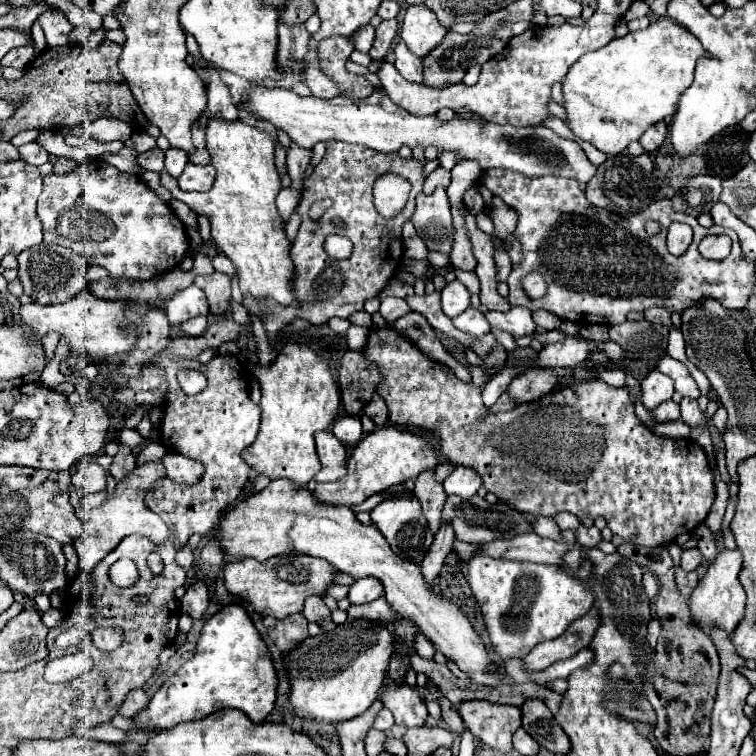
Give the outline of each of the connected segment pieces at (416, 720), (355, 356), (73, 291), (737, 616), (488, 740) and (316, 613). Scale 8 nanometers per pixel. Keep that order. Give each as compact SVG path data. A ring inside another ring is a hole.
M407 684L403 686L387 686L383 696L385 708L389 708L395 716L395 724L415 728L427 724L427 706L423 704L419 690L411 690Z
M345 352L339 370L339 388L347 414L359 416L377 392L379 382L383 382L383 376L377 366L371 366L359 352Z
M39 244L35 248L23 250L17 256L17 260L19 260L19 280L23 284L23 290L39 304L67 302L69 298L77 296L87 286L87 282L85 282L87 262L69 248Z
M723 548L717 554L715 562L709 566L707 574L699 580L697 588L693 590L693 594L689 598L689 610L701 628L705 628L709 624L709 620L719 624L719 628L723 628L727 632L733 632L737 628L739 620L743 618L743 608L745 608L745 590L739 582L741 568L743 568L743 556L739 554L739 550Z
M469 700L459 704L459 714L471 734L485 746L501 752L509 752L513 748L511 738L521 726L521 708L487 700Z
M307 598L305 602L305 610L303 610L303 616L309 620L309 622L317 622L325 632L331 632L335 628L333 620L331 620L331 610L325 606L325 602L321 598Z

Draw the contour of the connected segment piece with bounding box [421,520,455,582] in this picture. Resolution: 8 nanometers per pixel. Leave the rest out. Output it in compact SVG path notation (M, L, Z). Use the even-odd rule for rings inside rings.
M441 520L441 528L435 534L435 540L431 544L431 548L427 550L421 568L423 568L423 578L427 578L427 582L433 582L435 576L439 574L447 554L451 552L451 544L455 540L455 532L449 520Z

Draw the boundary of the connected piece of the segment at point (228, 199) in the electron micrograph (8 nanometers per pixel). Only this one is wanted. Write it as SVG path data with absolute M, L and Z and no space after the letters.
M213 118L207 126L207 150L211 164L217 170L215 184L207 192L181 192L177 180L165 170L159 174L161 186L165 186L173 198L185 202L197 214L207 214L211 220L211 236L219 250L237 266L239 288L243 296L255 300L273 298L283 306L299 306L291 290L295 266L289 250L291 242L285 236L283 218L277 212L275 198L281 190L281 180L273 162L275 140L257 128L241 122L227 124Z

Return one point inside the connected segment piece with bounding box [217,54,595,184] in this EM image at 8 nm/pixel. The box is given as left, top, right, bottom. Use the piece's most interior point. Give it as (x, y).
(377, 123)

